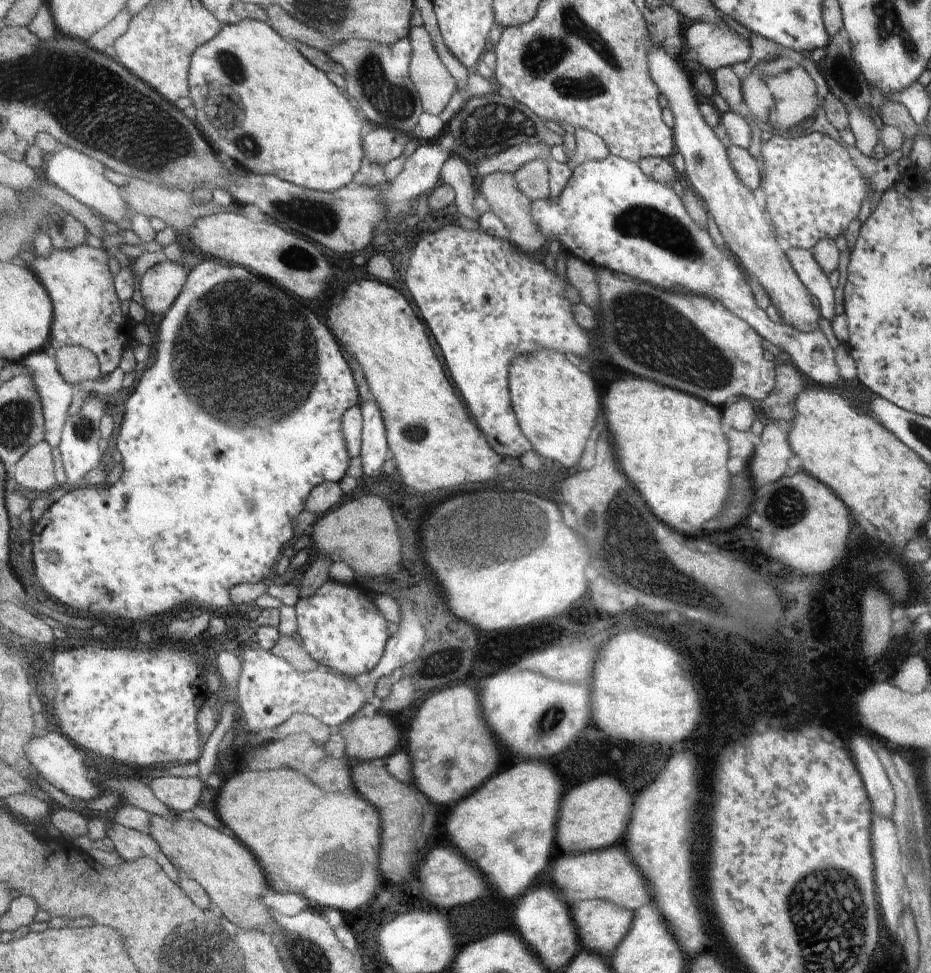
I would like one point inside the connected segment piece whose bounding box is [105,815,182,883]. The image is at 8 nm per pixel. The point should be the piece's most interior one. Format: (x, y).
(132, 844)

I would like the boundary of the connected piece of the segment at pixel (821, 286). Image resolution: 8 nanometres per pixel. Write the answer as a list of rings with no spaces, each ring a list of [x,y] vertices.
[[[788,248],[786,258],[792,265],[794,272],[808,289],[811,296],[816,296],[820,302],[820,314],[827,320],[832,320],[835,316],[836,300],[834,298],[833,284],[829,276],[824,274],[824,270],[816,264],[816,260],[809,250],[799,248]]]

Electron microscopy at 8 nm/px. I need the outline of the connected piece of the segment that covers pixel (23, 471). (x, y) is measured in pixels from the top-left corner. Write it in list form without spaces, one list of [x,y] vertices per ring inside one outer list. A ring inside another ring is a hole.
[[[46,440],[37,444],[24,458],[15,464],[14,477],[18,483],[36,492],[52,492],[60,484],[56,480],[54,448]]]

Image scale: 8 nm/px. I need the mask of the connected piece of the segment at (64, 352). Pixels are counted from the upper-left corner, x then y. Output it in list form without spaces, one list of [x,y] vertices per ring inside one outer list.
[[[54,345],[51,352],[58,361],[58,368],[68,384],[104,378],[100,357],[83,346]]]

